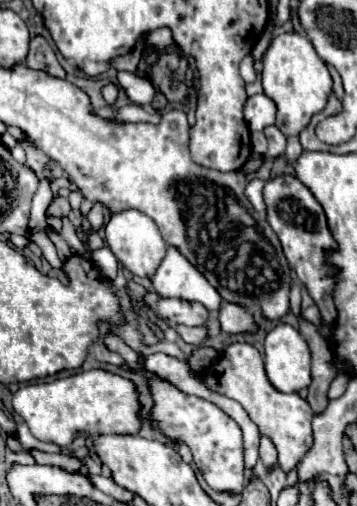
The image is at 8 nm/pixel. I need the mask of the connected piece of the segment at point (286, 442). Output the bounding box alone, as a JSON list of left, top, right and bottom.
[202,342,312,472]

